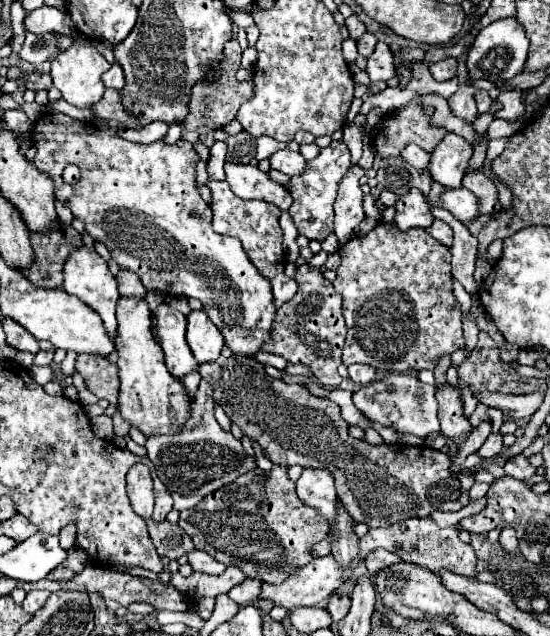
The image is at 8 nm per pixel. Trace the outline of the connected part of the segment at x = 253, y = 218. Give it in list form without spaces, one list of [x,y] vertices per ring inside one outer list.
[[[211,179],[209,189],[213,193],[211,209],[213,209],[213,229],[215,229],[215,233],[237,237],[243,243],[243,249],[247,251],[251,263],[271,283],[275,307],[281,307],[297,291],[297,283],[293,279],[287,279],[287,275],[283,273],[283,269],[285,269],[285,251],[281,247],[281,239],[283,239],[283,233],[281,233],[281,227],[279,227],[281,211],[273,205],[263,203],[263,201],[243,201],[243,199],[235,197],[231,193],[227,181],[213,181]]]

